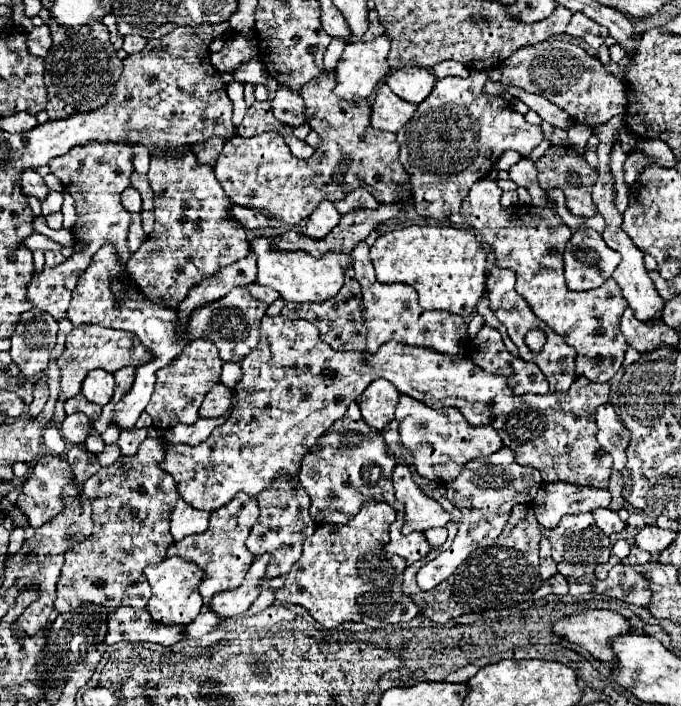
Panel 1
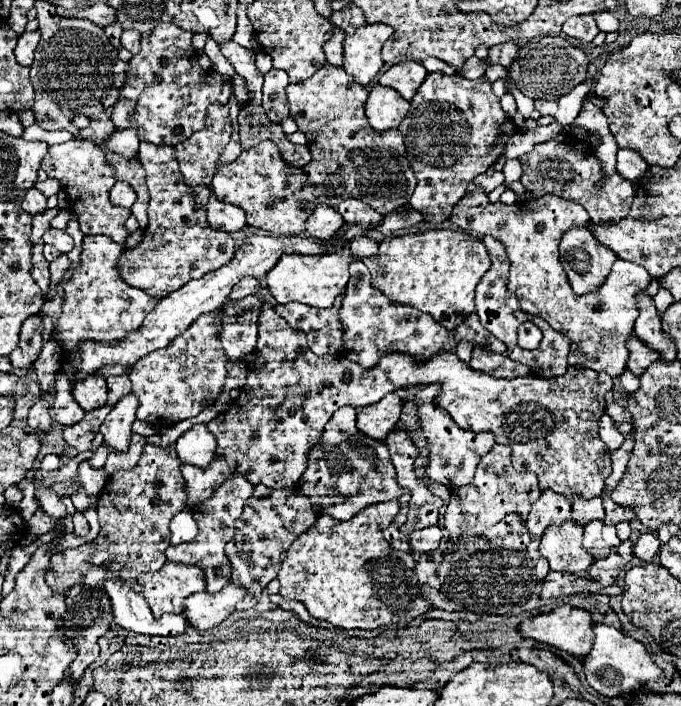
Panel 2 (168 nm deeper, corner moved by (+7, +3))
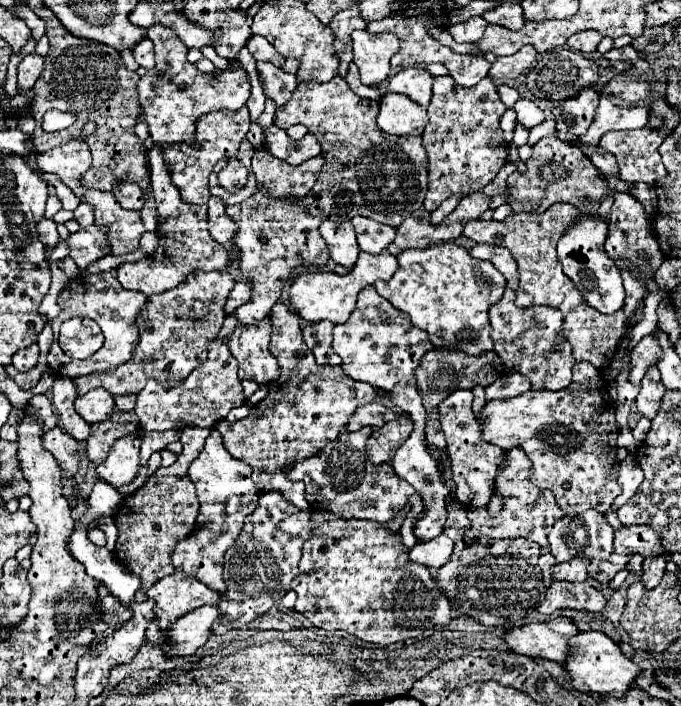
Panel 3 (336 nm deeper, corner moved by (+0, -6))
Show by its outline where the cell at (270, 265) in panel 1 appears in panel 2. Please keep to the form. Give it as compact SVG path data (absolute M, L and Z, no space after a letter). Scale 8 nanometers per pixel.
M359 236L359 244L357 244L357 238L351 242L345 242L341 248L337 248L331 254L317 254L317 256L283 254L279 258L279 262L265 276L267 288L279 304L303 302L307 306L329 308L333 304L335 296L349 282L349 256L363 258L363 256L373 256L373 254L377 254L377 242L367 236Z

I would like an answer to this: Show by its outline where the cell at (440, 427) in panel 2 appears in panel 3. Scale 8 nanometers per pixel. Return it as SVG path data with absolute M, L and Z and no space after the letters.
M458 389L450 393L440 405L442 431L446 435L446 449L452 459L452 477L456 483L456 499L466 507L484 507L494 493L494 475L498 465L504 461L506 453L484 441L478 421L472 415L472 391Z

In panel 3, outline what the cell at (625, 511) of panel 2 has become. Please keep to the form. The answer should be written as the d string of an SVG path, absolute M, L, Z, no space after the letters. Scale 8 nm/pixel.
M648 525L622 527L616 531L616 551L620 555L642 555L642 557L660 557L664 555L664 547L660 543L660 535Z

